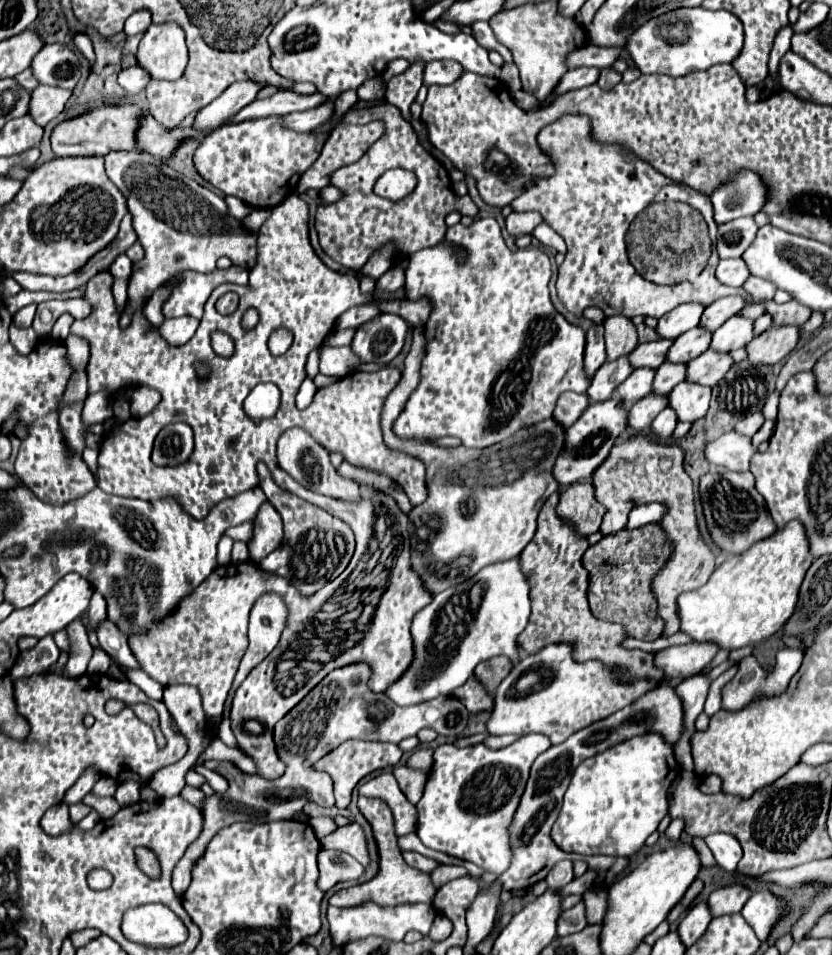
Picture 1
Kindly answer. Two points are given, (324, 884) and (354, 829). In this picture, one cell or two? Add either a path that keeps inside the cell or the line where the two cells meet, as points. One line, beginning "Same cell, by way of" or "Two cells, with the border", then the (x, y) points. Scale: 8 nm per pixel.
Two cells, with the border (321, 849), (339, 850), (341, 853), (349, 854), (351, 857), (354, 857), (358, 862), (360, 862), (360, 864), (363, 864), (365, 867)

